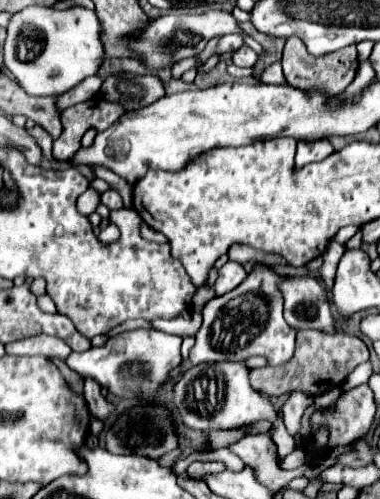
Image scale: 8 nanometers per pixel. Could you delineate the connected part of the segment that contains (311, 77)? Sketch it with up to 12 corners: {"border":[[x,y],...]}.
{"border":[[287,39],[283,75],[295,87],[339,95],[355,79],[355,45],[311,55]]}

